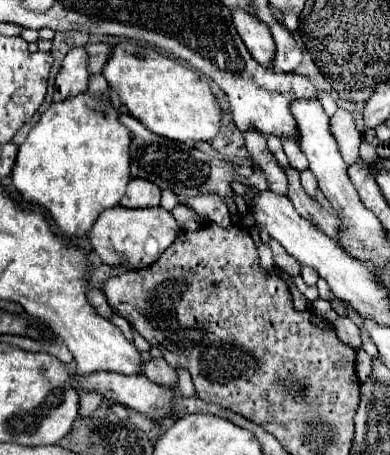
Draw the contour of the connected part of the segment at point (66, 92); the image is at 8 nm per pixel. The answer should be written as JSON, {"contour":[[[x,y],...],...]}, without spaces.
{"contour":[[[74,48],[66,54],[54,82],[54,102],[62,102],[66,98],[78,96],[86,90],[90,74],[86,72],[86,52],[82,48]]]}

